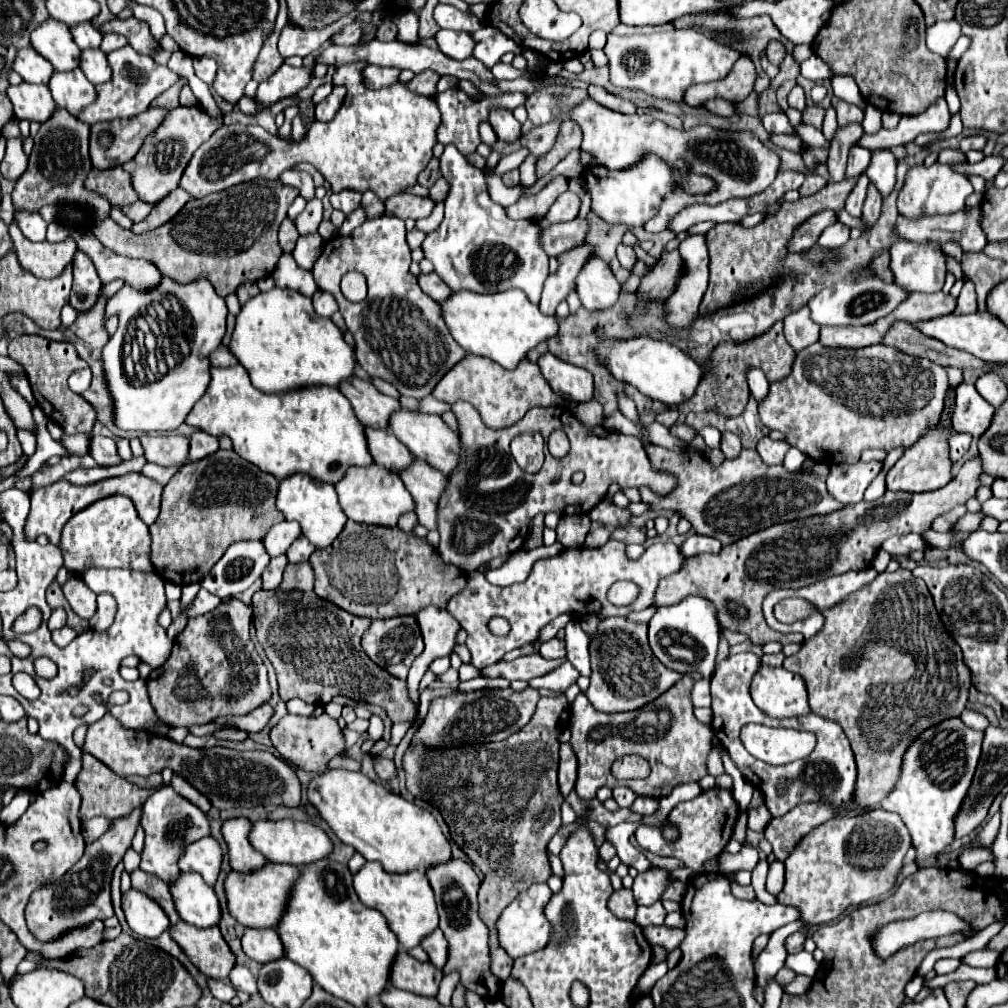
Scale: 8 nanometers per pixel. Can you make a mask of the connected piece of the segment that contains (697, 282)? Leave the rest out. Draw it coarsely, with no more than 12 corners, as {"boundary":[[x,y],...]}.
{"boundary":[[704,235],[680,243],[686,273],[666,301],[666,323],[692,325],[708,283]]}

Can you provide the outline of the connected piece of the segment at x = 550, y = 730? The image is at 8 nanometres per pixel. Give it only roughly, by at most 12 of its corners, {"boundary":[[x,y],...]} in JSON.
{"boundary":[[566,695],[500,743],[416,745],[406,789],[442,813],[484,873],[490,971],[494,923],[552,875]]}

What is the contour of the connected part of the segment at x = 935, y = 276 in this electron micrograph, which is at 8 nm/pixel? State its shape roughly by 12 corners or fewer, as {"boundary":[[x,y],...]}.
{"boundary":[[896,241],[890,267],[906,291],[942,291],[936,241]]}

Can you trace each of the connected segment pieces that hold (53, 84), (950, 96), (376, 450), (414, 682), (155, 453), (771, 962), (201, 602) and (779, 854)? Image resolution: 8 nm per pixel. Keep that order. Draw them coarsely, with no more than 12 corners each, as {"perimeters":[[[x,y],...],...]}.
{"perimeters":[[[80,69],[54,71],[48,87],[56,105],[78,115],[94,101]],[[953,85],[945,99],[952,115],[960,110],[960,100]],[[364,427],[368,451],[376,465],[400,471],[412,461],[406,445]],[[420,609],[426,647],[408,675],[410,697],[418,705],[418,683],[428,665],[452,653],[460,623],[446,609]],[[142,435],[144,457],[160,467],[188,463],[188,439]],[[802,921],[788,923],[770,935],[756,961],[756,983],[768,979],[784,967],[784,941],[802,929]],[[200,589],[188,617],[200,613],[198,609],[214,611],[224,601],[210,595],[206,589]],[[802,803],[770,819],[764,835],[784,861],[802,835],[834,819],[826,803]]]}

